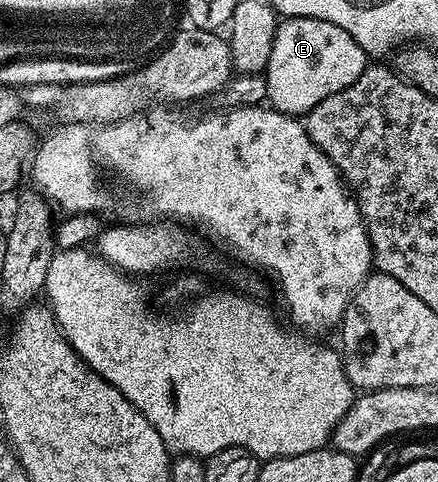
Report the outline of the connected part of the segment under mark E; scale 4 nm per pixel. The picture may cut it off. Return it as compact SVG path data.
M313 17L284 18L275 28L275 40L267 62L266 102L276 111L296 117L306 116L325 97L349 89L369 65L367 52L337 25Z

